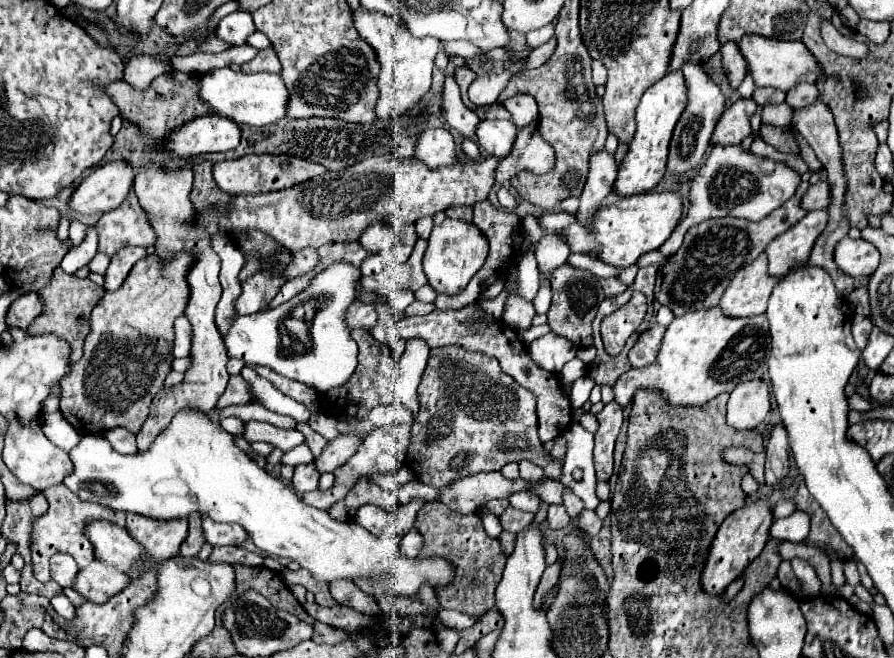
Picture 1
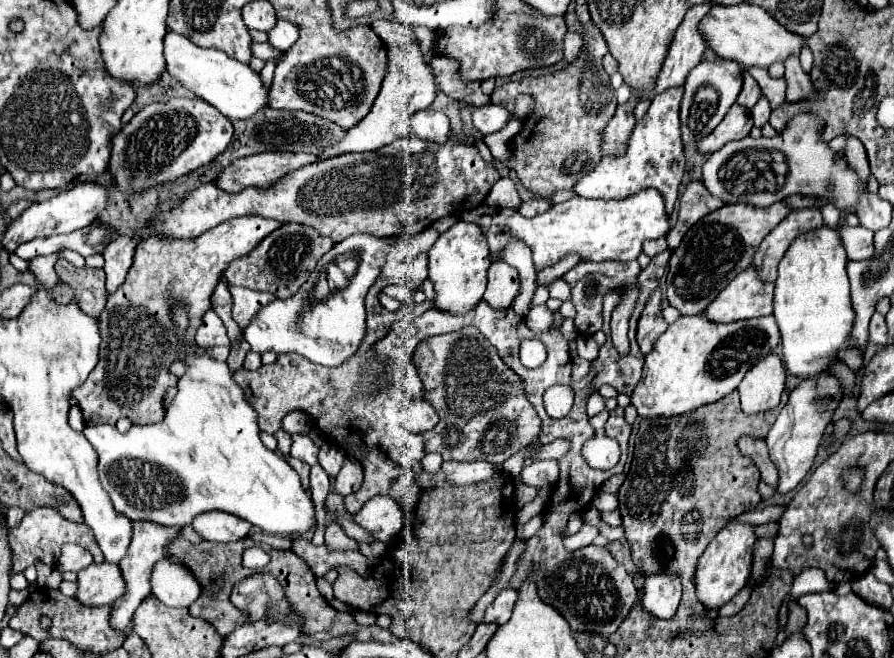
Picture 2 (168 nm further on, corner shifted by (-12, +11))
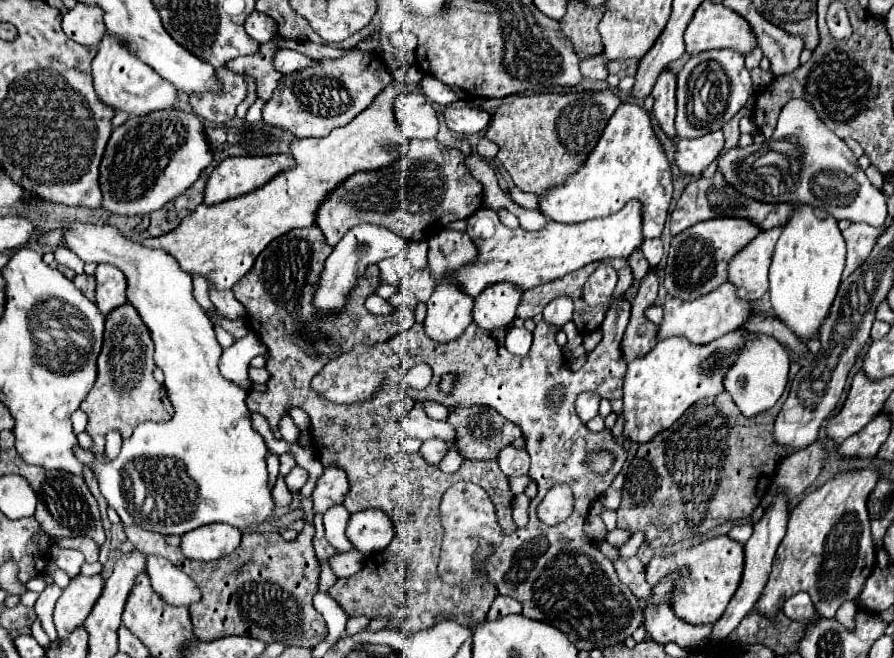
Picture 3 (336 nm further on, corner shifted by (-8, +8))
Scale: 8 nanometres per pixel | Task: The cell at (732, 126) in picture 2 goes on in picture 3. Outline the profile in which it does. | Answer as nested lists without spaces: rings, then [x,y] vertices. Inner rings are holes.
[[[717,130],[713,134],[705,134],[695,140],[679,140],[675,152],[675,164],[681,174],[701,174],[721,152],[723,148],[723,132]]]

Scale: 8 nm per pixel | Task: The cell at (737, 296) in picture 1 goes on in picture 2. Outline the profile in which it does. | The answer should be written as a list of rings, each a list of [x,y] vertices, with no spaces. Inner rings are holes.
[[[757,267],[741,271],[705,309],[705,315],[717,323],[731,323],[773,313],[773,287],[757,279]]]

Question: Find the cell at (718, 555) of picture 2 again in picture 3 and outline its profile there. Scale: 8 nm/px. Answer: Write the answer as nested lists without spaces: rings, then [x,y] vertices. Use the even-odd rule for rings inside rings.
[[[715,536],[697,546],[681,548],[667,554],[655,554],[645,568],[645,578],[649,586],[657,586],[673,570],[687,568],[687,578],[675,584],[671,610],[675,616],[687,624],[715,624],[721,614],[725,612],[729,600],[733,598],[735,590],[739,588],[741,574],[743,574],[743,544],[731,540],[729,536]]]

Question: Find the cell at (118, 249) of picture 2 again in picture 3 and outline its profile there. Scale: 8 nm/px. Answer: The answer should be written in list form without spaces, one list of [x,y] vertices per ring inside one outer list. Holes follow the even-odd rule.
[[[99,264],[95,268],[95,278],[97,278],[95,302],[103,314],[109,314],[113,308],[119,308],[127,302],[125,298],[127,282],[121,270],[117,270],[111,264]]]

